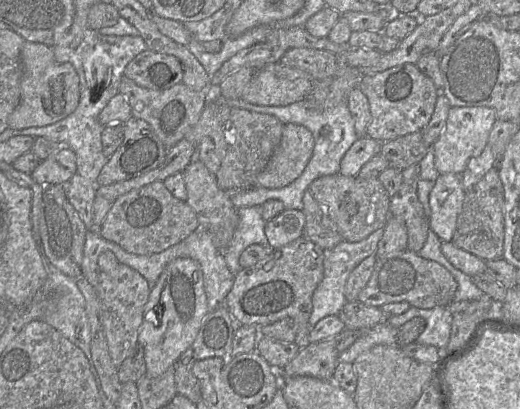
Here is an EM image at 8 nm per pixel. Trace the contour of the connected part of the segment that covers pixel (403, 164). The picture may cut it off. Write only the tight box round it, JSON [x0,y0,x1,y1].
[380,132,431,170]

